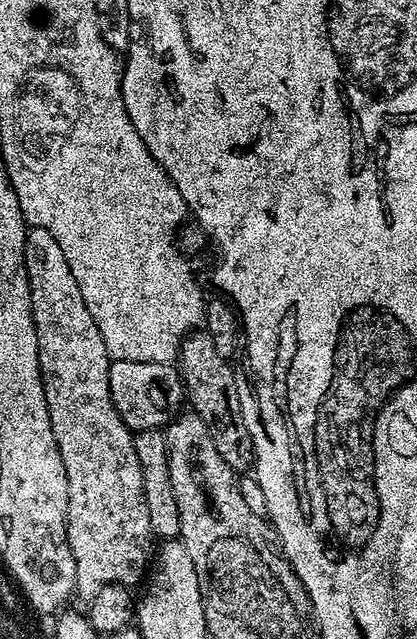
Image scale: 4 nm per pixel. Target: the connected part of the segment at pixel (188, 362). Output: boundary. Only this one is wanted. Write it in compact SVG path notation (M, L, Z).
M203 329L193 330L182 340L178 369L180 379L184 381L184 392L190 403L191 413L199 416L202 424L206 424L210 440L214 440L214 448L218 448L222 460L226 460L232 470L248 472L254 466L254 438L253 435L248 435L247 428L236 422L235 416L232 415L232 410L240 406L240 386L236 383L232 364L229 359L218 356L214 340L210 340L210 336Z

